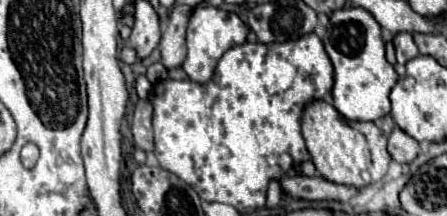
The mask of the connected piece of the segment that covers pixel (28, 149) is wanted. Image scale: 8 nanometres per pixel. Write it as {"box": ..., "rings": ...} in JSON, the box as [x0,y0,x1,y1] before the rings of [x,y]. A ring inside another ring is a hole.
{"box":[22,144,38,168],"rings":[[[26,144],[22,148],[22,164],[26,168],[32,168],[36,164],[36,160],[38,160],[38,146],[36,144]]]}

